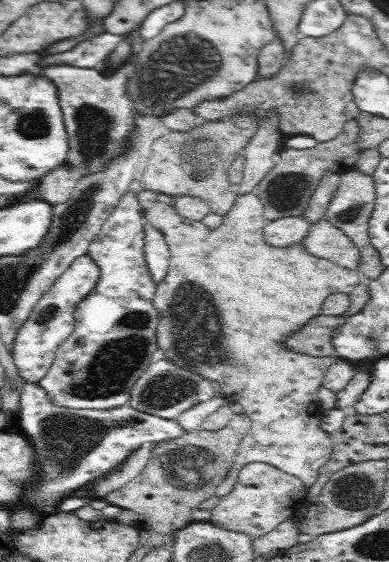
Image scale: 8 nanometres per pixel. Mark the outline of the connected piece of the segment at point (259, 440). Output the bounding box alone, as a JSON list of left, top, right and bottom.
[142,191,363,498]

